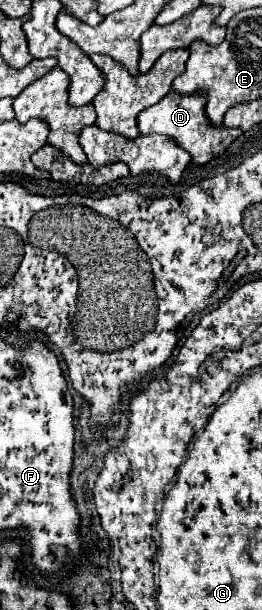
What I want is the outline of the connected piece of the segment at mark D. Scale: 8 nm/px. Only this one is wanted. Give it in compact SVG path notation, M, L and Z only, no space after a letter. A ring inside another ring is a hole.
M171 90L163 100L153 104L153 108L147 108L145 112L141 112L141 116L137 116L139 134L143 134L143 136L147 136L147 134L169 136L181 148L187 148L187 152L191 154L191 164L195 164L195 166L207 164L213 158L217 158L219 154L223 154L229 148L229 144L241 136L241 130L211 126L209 120L205 118L203 108L205 108L205 96L201 96L201 94L179 96Z

